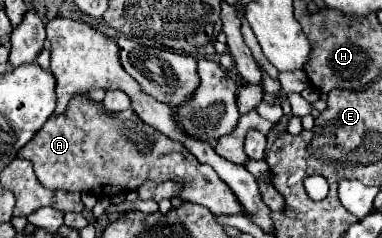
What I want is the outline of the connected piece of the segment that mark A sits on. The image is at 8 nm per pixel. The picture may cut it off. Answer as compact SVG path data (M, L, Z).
M77 94L67 110L51 116L45 126L21 148L19 158L33 162L35 174L49 190L91 192L95 196L113 198L135 190L145 180L181 182L181 200L201 204L213 214L239 214L241 204L235 194L217 178L211 166L201 164L181 142L165 138L153 126L145 126L133 112L107 112L101 102L87 102Z

